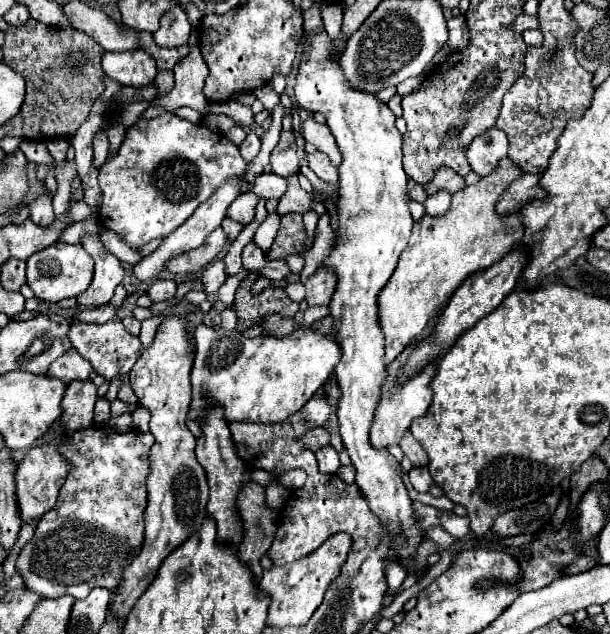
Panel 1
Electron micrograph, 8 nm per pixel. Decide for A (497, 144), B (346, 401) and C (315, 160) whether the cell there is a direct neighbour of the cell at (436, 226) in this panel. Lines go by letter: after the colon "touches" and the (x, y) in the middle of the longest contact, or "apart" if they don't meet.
A: touches (495, 168)
B: touches (382, 289)
C: apart

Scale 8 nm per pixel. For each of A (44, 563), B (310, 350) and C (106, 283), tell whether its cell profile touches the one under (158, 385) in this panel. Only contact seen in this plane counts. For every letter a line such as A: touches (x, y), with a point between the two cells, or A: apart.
A: touches (145, 508)
B: touches (190, 377)
C: apart

